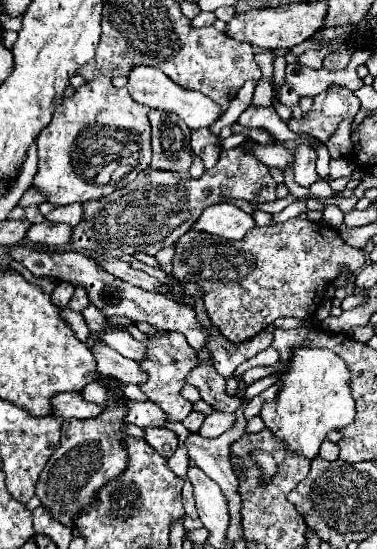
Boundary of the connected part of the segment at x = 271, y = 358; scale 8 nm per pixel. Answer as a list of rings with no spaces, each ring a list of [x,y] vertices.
[[[268,347],[267,349],[258,353],[255,357],[247,360],[245,363],[242,363],[237,369],[234,371],[235,377],[239,381],[239,390],[244,390],[246,384],[242,380],[242,375],[248,369],[255,366],[273,366],[279,360],[279,353],[273,347]]]

